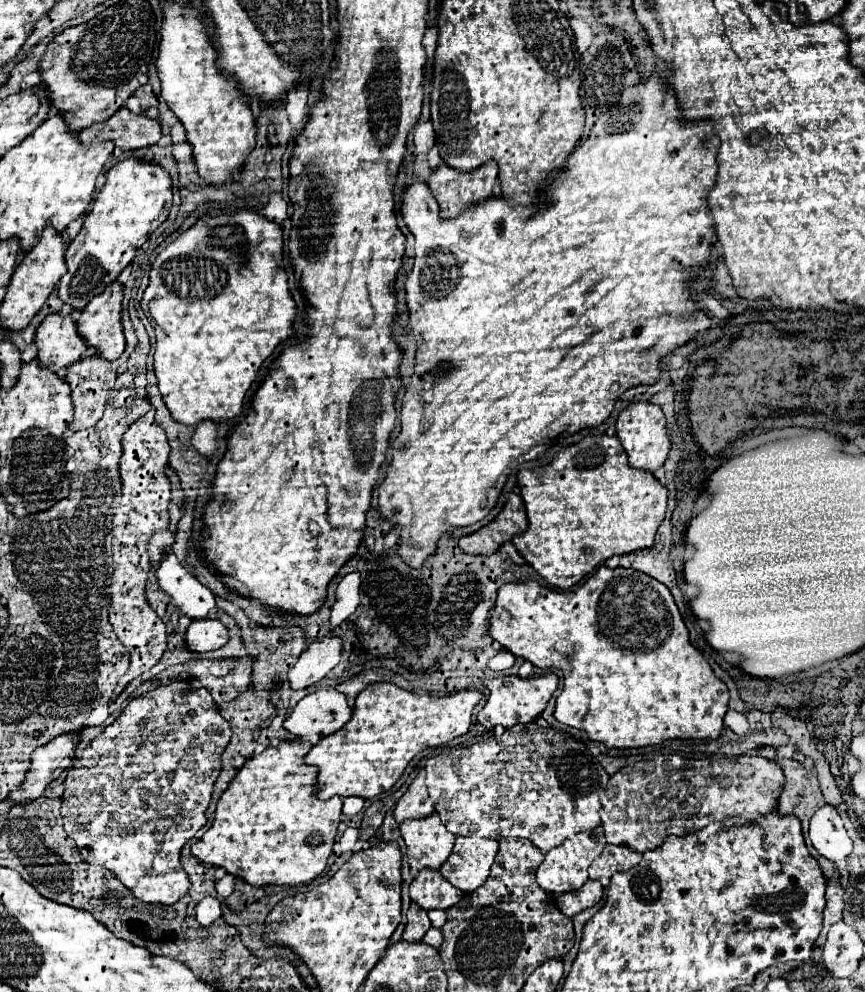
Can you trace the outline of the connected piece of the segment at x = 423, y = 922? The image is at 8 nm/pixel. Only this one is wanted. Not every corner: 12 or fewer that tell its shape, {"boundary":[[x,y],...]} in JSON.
{"boundary":[[417,903],[407,909],[403,939],[421,941],[431,921]]}

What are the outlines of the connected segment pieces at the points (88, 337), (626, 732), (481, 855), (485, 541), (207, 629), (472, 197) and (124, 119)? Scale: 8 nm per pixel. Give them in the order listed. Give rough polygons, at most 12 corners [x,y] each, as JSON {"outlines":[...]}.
{"outlines":[[[113,281],[83,309],[77,327],[105,359],[125,349],[123,285]],[[601,565],[501,585],[489,635],[565,673],[611,747],[717,739],[727,685],[673,595]],[[457,837],[439,871],[471,893],[487,881],[495,839]],[[511,491],[501,513],[461,537],[471,555],[495,553],[527,529],[523,499]],[[193,619],[185,639],[193,651],[229,641],[219,619]],[[497,163],[441,165],[427,185],[449,219],[491,197]],[[121,107],[79,133],[85,145],[113,141],[113,157],[161,139],[161,123]]]}

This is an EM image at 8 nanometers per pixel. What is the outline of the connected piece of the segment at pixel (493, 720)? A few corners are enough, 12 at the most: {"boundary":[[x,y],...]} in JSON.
{"boundary":[[555,673],[485,679],[487,729],[531,723],[557,689]]}

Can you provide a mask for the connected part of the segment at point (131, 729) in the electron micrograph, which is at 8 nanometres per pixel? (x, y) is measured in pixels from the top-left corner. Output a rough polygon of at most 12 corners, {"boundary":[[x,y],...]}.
{"boundary":[[211,693],[129,701],[65,777],[85,861],[147,903],[183,845],[231,739]]}

